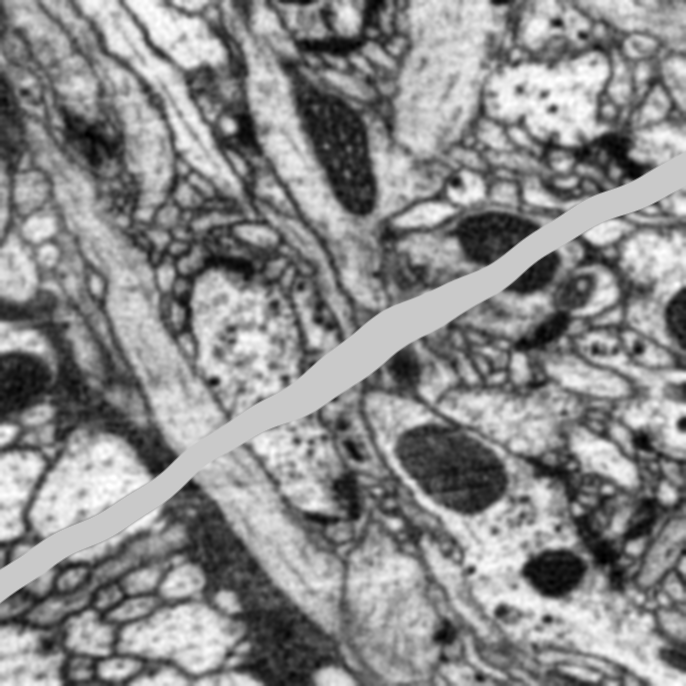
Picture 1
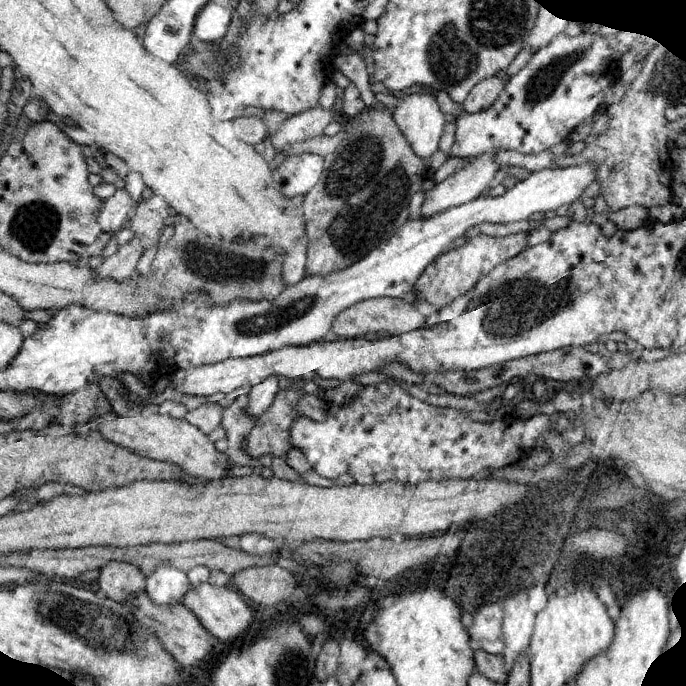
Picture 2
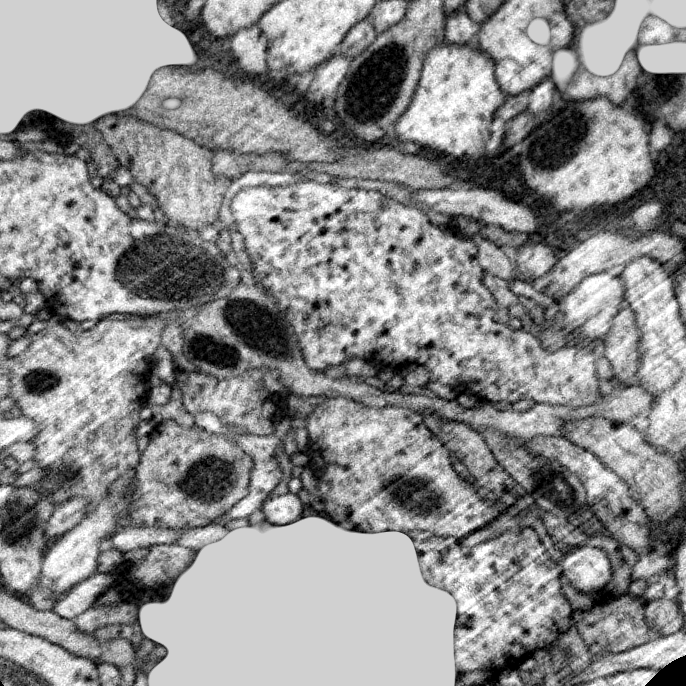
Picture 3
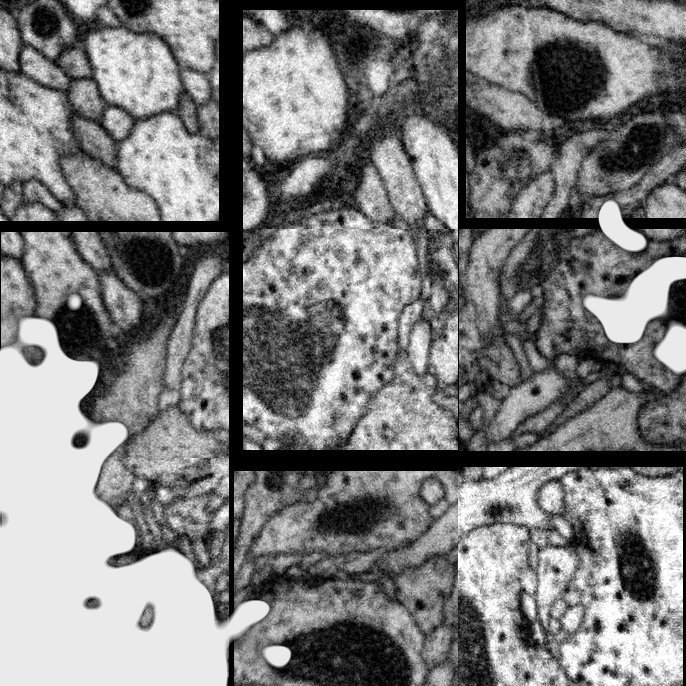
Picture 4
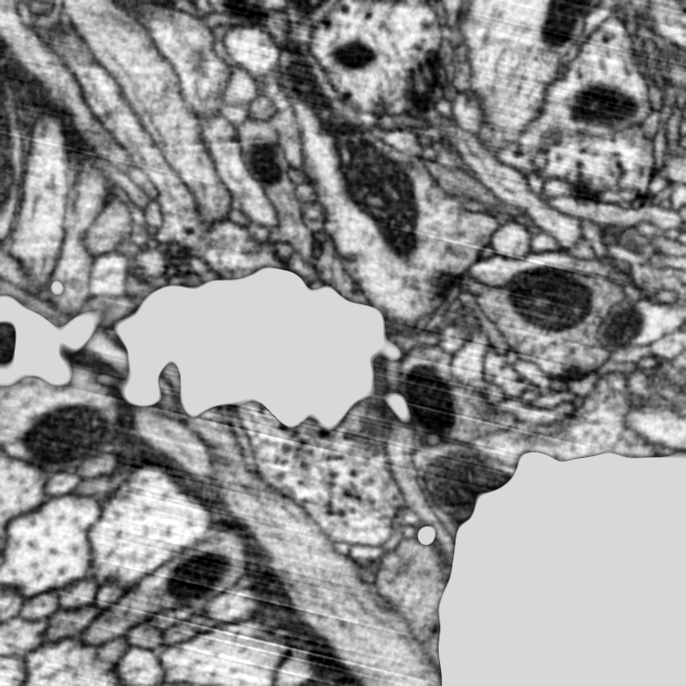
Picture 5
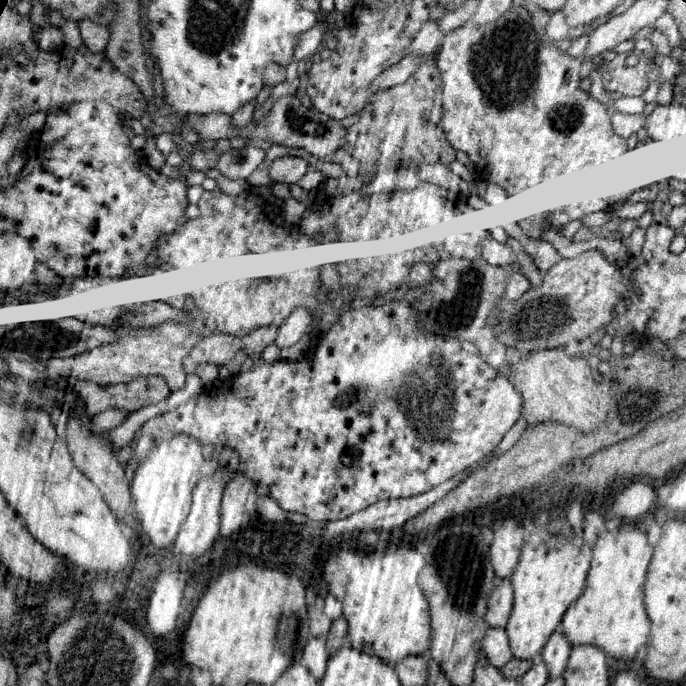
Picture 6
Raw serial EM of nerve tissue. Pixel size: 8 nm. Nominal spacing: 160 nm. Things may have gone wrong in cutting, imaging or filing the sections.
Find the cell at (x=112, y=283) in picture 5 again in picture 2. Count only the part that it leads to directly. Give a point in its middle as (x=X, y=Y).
(x=168, y=585)

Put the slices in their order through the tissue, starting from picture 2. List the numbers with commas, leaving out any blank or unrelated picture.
2, 1, 5, 3, 6, 4

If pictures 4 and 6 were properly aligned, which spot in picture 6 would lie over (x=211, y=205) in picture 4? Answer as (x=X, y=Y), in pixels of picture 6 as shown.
(x=373, y=537)

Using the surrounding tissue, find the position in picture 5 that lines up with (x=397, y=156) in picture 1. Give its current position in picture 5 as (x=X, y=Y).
(x=445, y=214)

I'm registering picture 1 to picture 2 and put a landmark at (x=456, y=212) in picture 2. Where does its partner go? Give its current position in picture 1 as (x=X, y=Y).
(x=517, y=377)

